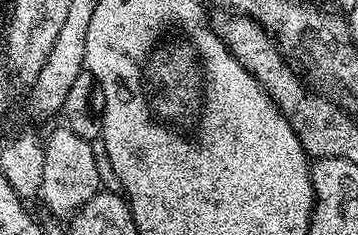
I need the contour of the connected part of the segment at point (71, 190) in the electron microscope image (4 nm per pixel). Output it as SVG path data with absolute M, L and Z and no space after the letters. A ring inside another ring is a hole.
M59 126L59 131L54 131L50 136L45 136L44 146L44 173L42 174L42 190L40 199L46 202L46 207L54 215L63 215L69 217L78 212L83 204L87 203L93 195L97 195L100 190L98 184L98 159L94 156L95 144L84 137L76 137L76 133L72 133L69 127Z

